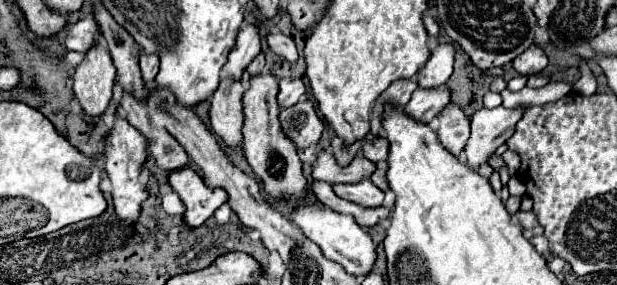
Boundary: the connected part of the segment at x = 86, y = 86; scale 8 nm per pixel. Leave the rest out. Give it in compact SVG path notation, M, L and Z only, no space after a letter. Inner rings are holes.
M95 43L75 67L73 91L87 115L101 115L111 99L115 65L103 43Z

